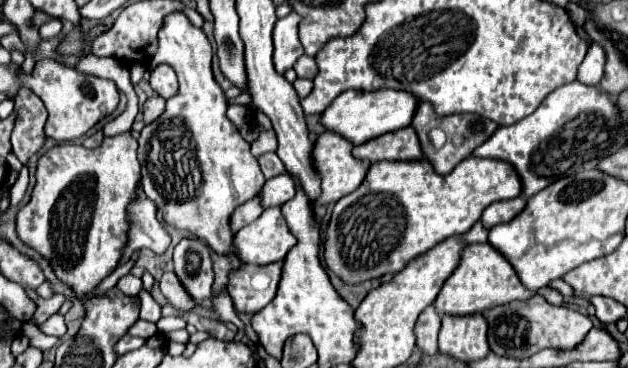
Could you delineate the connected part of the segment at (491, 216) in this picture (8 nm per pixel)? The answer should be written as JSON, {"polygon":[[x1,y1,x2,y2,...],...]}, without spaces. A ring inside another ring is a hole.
{"polygon":[[518,196,518,198,510,198,510,200,500,200,490,204,484,214,482,214,482,222,486,228,492,228,494,224,502,224,502,222,510,222,512,218,516,218,522,210,526,208,526,198]]}

